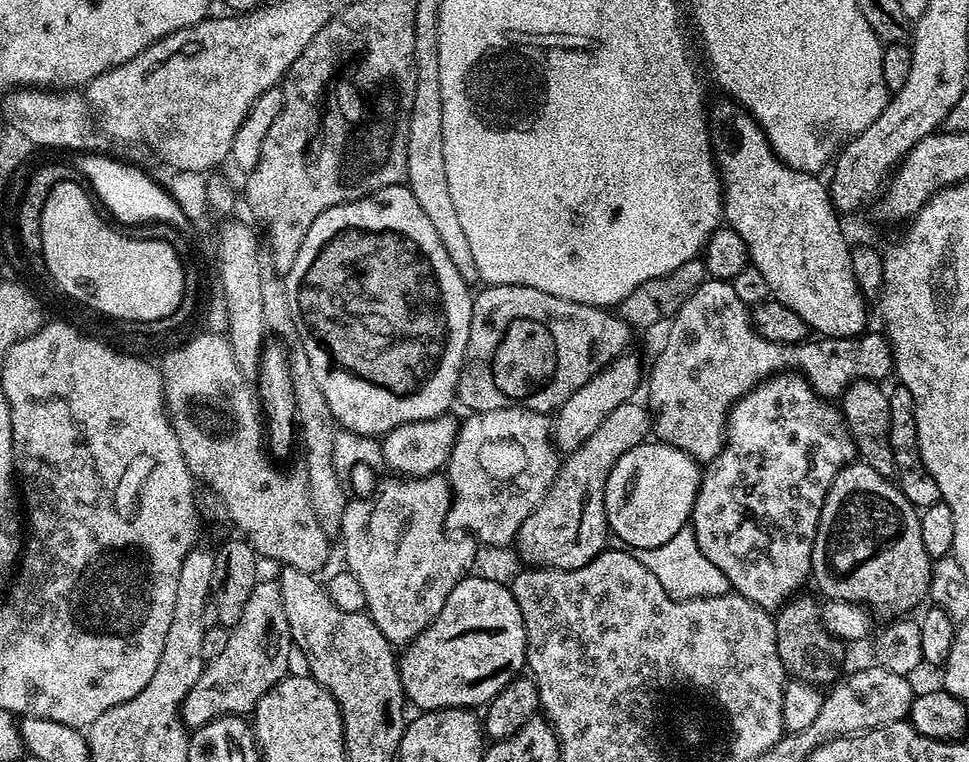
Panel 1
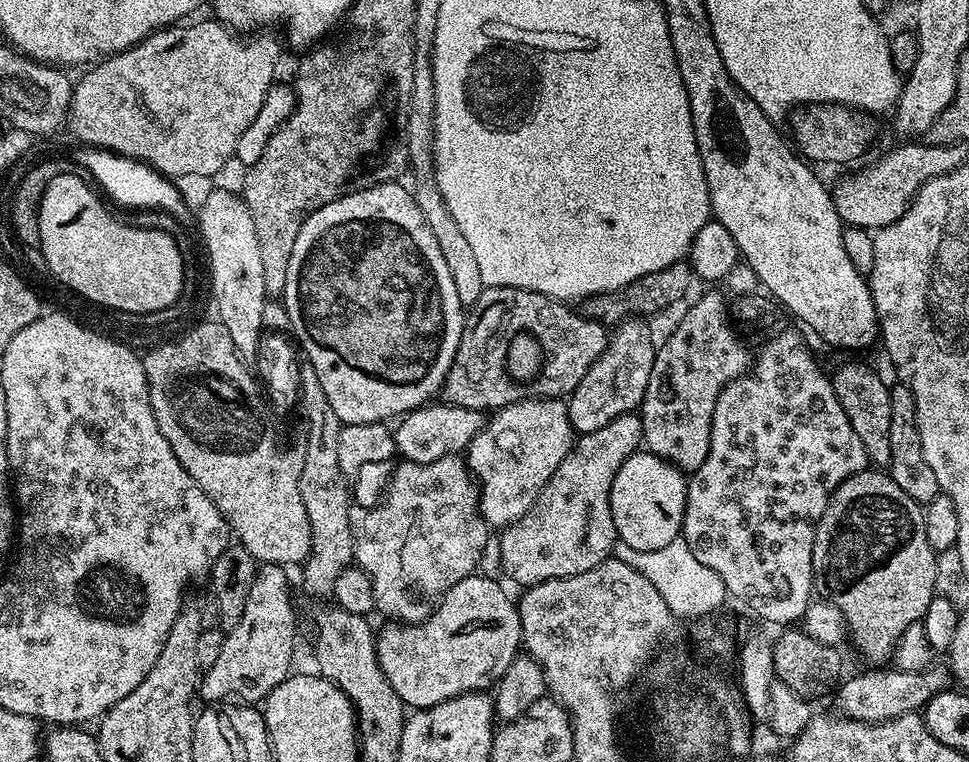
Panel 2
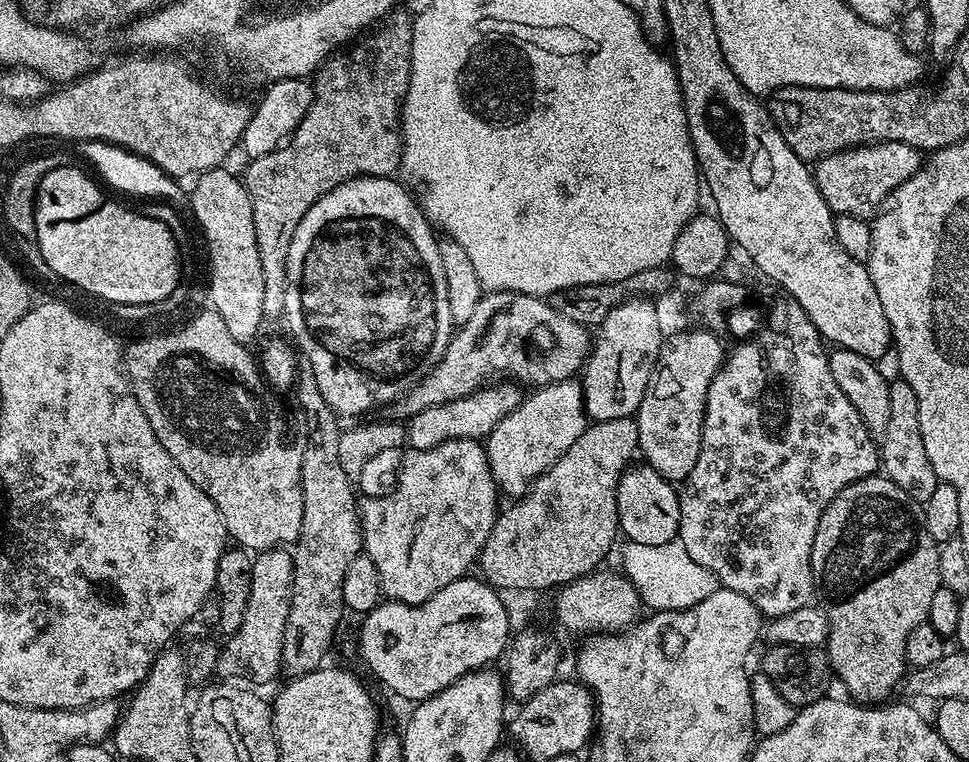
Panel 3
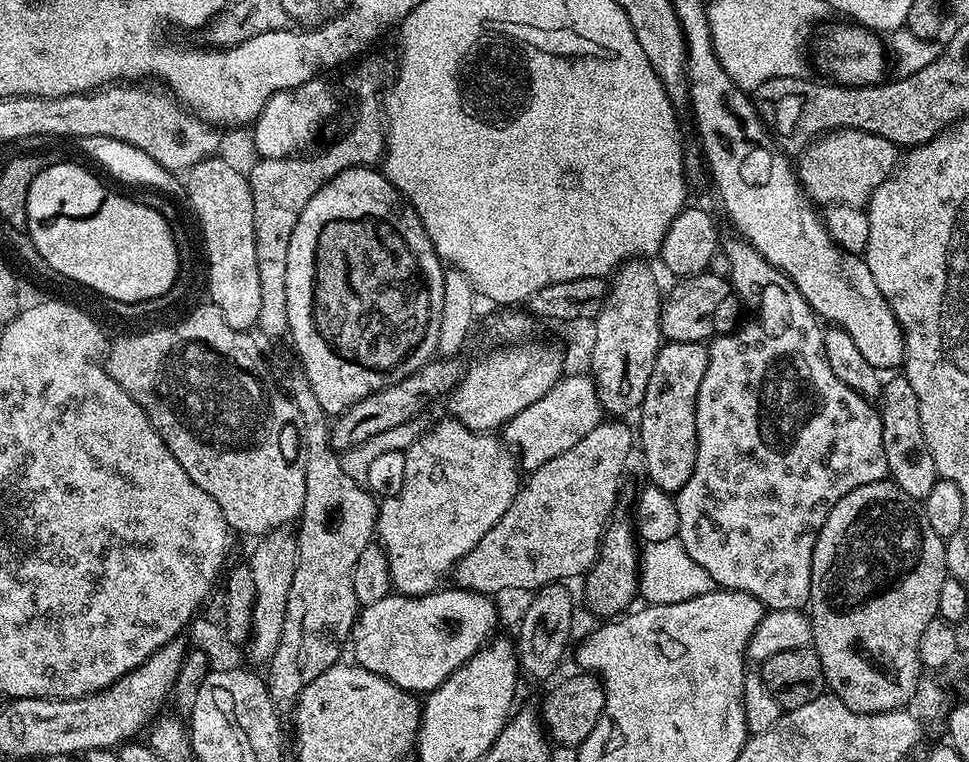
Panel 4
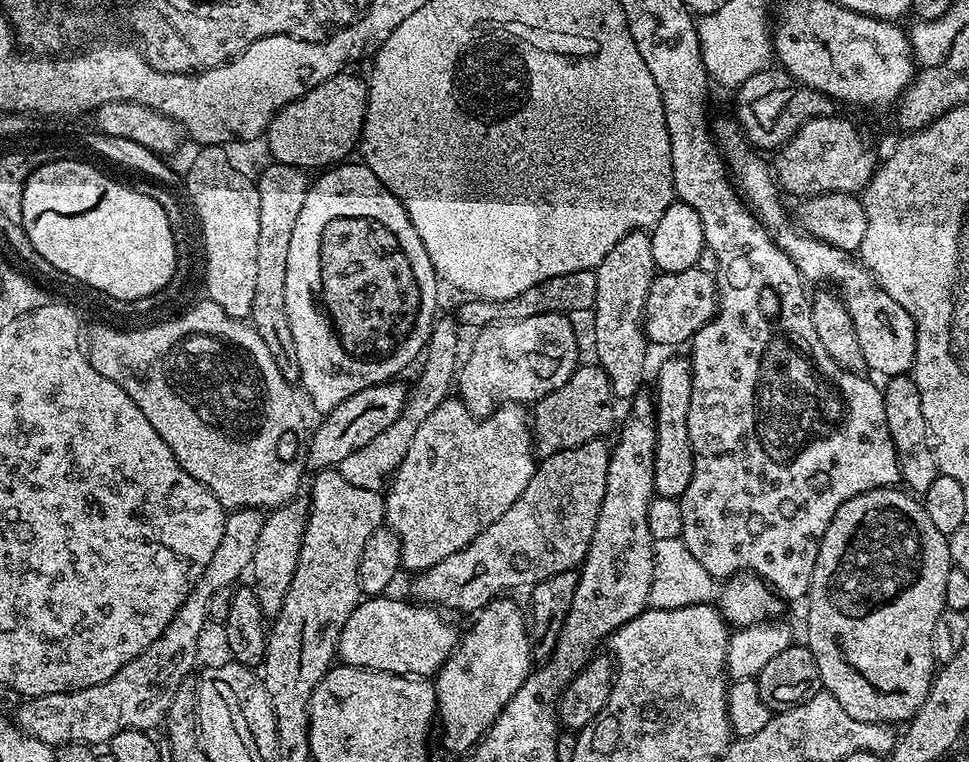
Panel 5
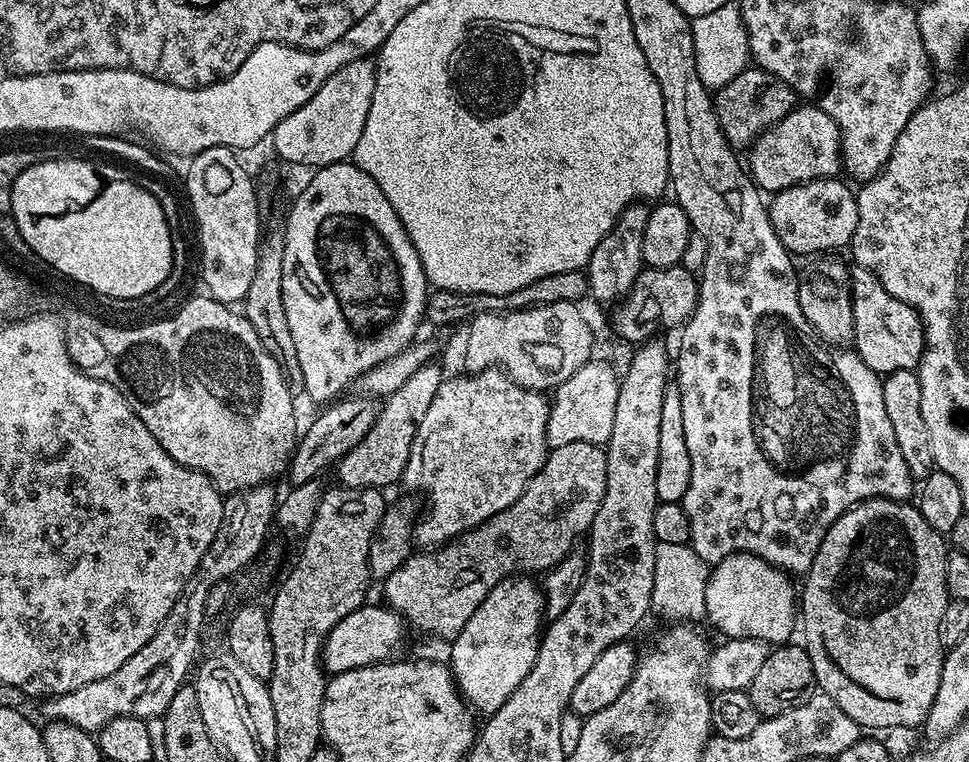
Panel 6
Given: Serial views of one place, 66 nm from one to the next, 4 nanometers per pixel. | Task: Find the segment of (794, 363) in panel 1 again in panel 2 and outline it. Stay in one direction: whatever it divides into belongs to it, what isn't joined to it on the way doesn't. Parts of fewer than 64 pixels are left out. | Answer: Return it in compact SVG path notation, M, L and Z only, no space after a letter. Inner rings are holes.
M708 292L698 297L684 320L678 321L676 329L665 338L664 345L657 347L654 370L650 370L650 382L638 409L643 447L685 474L696 472L706 462L718 394L750 367L750 352L748 356L743 342L728 325L730 304L721 296Z

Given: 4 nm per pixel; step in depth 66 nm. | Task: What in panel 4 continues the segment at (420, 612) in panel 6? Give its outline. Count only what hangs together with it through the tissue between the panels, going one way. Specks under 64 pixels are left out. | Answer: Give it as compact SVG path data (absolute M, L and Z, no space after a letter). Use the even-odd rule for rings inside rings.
M608 418L590 430L582 442L574 442L566 454L558 454L558 458L550 458L538 470L534 470L523 481L516 493L514 502L486 530L486 535L466 558L458 561L454 569L455 587L466 588L470 592L508 592L511 588L528 588L535 590L547 584L559 584L571 581L571 576L583 577L596 562L600 552L600 541L604 538L604 529L613 519L612 511L616 508L616 494L620 490L620 478L624 467L628 464L628 455L634 452L634 432L624 425L620 418Z

